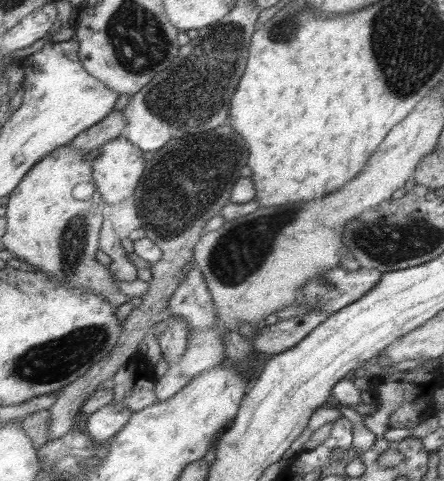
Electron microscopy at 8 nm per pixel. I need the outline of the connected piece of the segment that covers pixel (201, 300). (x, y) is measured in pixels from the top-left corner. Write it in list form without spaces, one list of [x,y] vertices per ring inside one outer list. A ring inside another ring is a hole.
[[[190,259],[187,264],[192,268],[169,297],[169,312],[182,317],[191,330],[209,329],[218,323],[211,294],[194,261]]]

